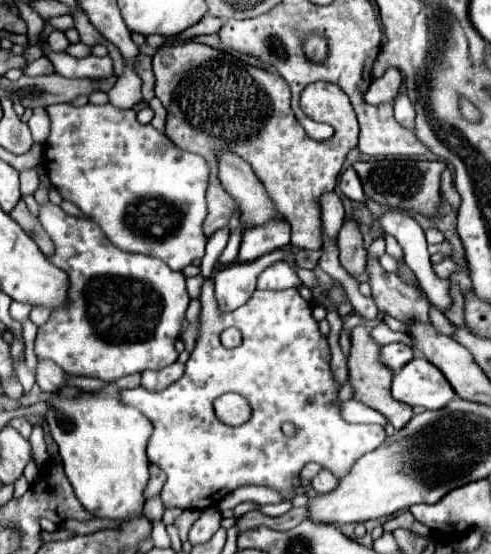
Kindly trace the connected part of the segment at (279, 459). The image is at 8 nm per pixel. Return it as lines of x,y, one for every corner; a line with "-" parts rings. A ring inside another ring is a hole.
214,278
204,280
200,292
200,326
196,346
186,362
184,376
162,392
148,392
144,388
122,390
122,402
138,408
152,424
154,436
148,440
148,460
158,464
166,472
166,484
160,492
164,506
168,508
198,508
216,506
228,492
244,484
260,484
276,488
286,500
292,500
292,476
300,472
306,462
316,462
328,468
334,476
342,478
346,470
358,460
358,456
374,450
386,438
380,424
348,424
340,416
340,404
336,402
338,388
330,372
330,348
326,338
318,332
318,322
312,315
312,305
304,300
296,288
290,290
256,290
250,300
236,308
234,312
218,312
214,300
-
228,326
236,326
242,332
242,344
238,348
224,348
220,342
220,332
-
238,392
252,406
252,418
232,428
222,424
212,408
212,402
226,394
-
292,422
298,432
288,438
282,434
280,426

